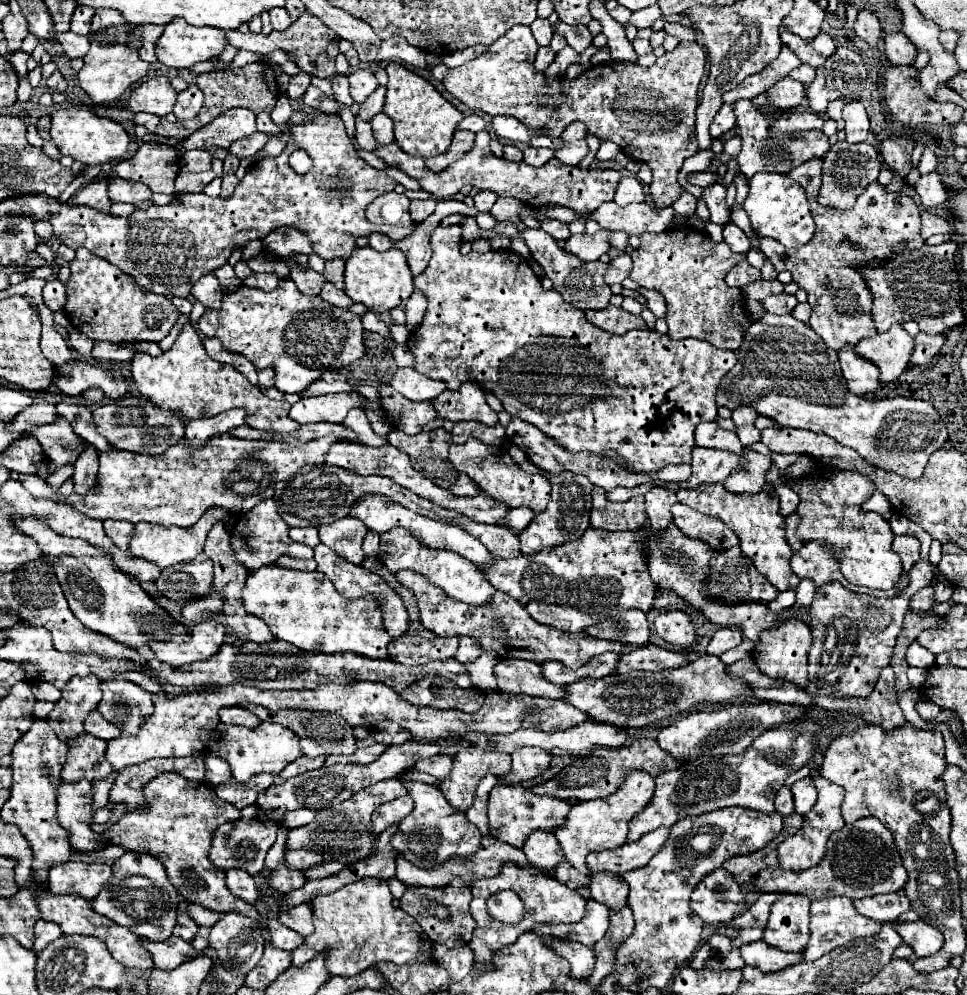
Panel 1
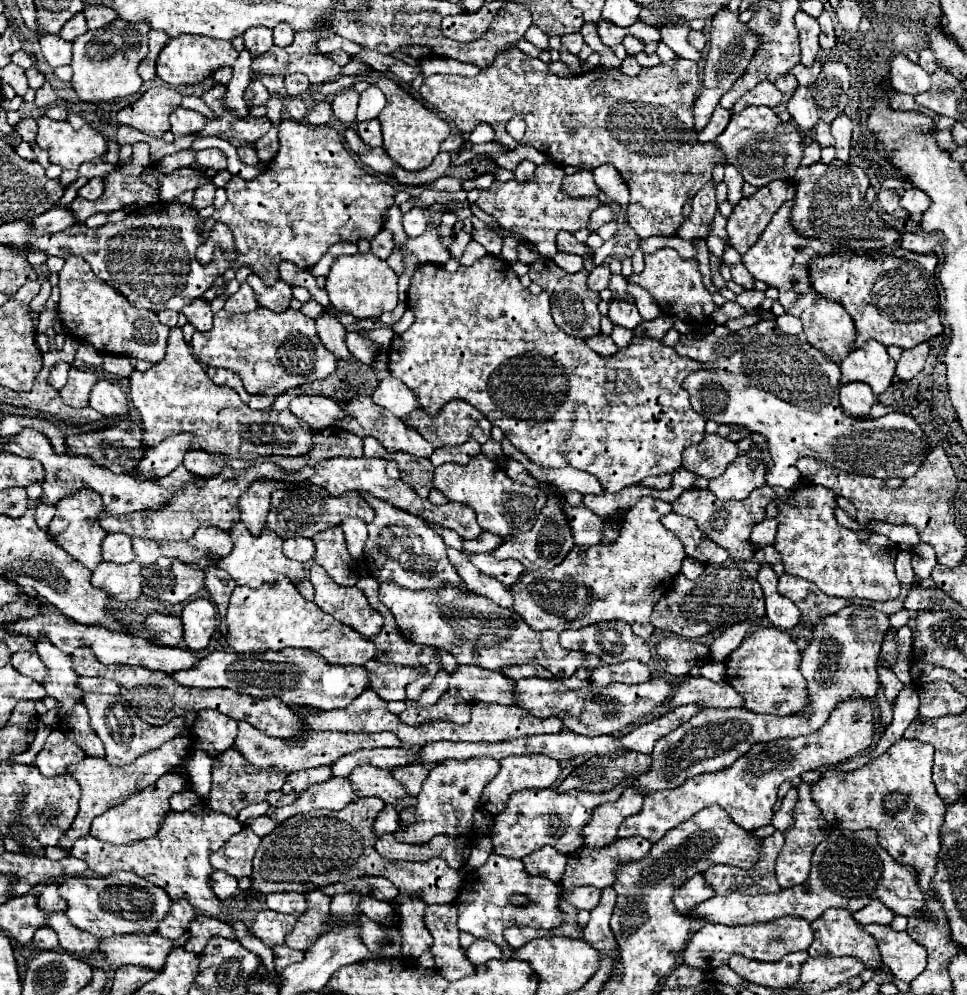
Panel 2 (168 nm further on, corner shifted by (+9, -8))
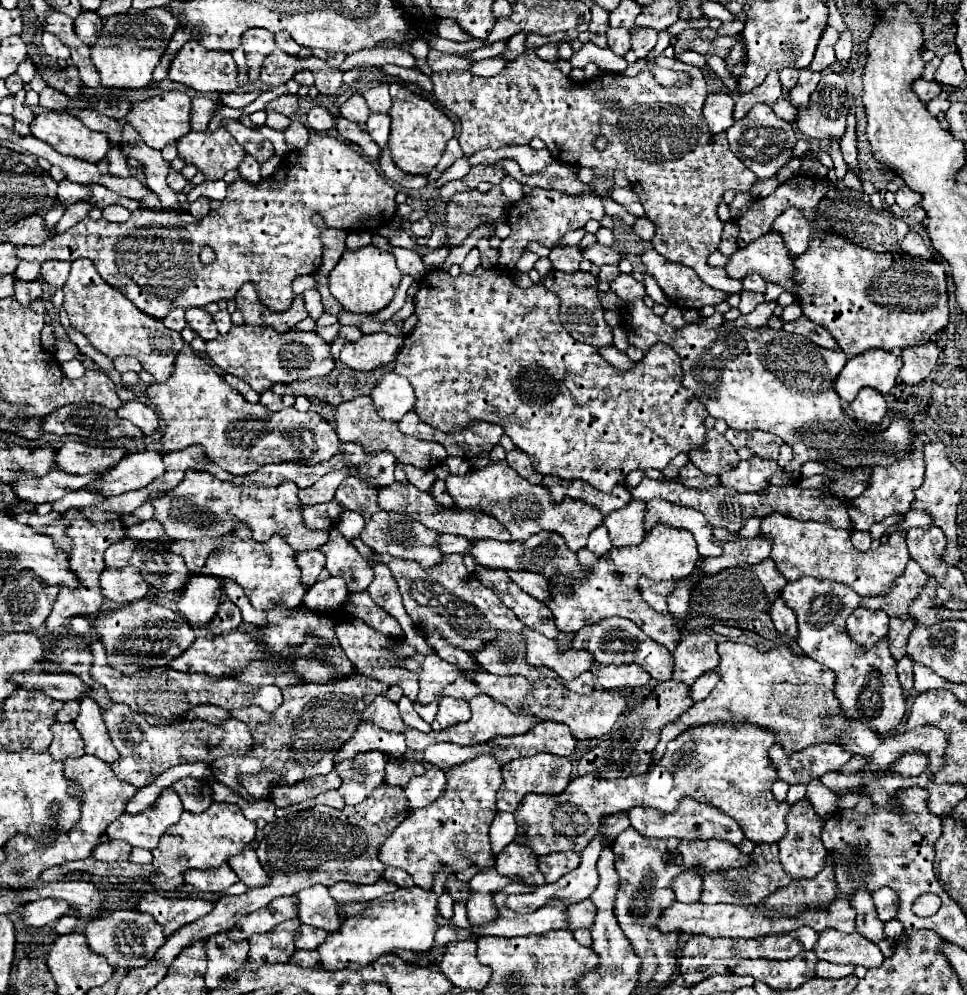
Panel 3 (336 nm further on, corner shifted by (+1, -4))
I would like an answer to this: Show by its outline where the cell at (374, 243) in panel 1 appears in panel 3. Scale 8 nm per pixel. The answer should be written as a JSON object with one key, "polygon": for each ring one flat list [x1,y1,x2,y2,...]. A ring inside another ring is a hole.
{"polygon":[[392,246,390,250,396,258,396,264,400,268,402,274,412,274,416,278,424,276,424,264,422,264,422,258,412,252,412,250,406,250,406,248,400,248,400,246]]}

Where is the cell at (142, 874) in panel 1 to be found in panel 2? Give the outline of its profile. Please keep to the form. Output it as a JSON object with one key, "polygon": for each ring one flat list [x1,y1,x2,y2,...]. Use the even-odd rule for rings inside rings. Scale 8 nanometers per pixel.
{"polygon":[[114,872,106,878,84,878,74,876,60,882,60,896,66,900,68,920,98,938,108,938,116,934,152,934,158,922,166,916,172,900,164,896,162,888,156,888,148,880,134,876,132,872],[116,884,138,884,138,888,116,886]]}

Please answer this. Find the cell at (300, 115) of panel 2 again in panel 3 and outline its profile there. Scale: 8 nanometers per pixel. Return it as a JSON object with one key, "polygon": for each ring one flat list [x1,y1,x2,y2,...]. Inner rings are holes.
{"polygon":[[284,94,284,96,278,96,276,100,268,102,266,108,274,108,276,112,280,112,284,116,292,116,298,110,298,104,300,104,298,94]]}

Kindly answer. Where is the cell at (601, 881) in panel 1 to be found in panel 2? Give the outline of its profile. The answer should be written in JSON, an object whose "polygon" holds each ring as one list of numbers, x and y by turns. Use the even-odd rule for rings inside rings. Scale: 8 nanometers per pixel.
{"polygon":[[606,888,602,890,600,894,600,904,590,912,590,922,584,930,584,940,588,944,592,944,592,948,596,948,600,954,608,954,614,958,614,964,612,964,612,974,616,978,622,976,622,968,620,968,620,958,618,958,618,944,616,944,616,938,610,930,610,916,612,916,612,910,614,910,614,904,616,904,616,892,612,888]]}

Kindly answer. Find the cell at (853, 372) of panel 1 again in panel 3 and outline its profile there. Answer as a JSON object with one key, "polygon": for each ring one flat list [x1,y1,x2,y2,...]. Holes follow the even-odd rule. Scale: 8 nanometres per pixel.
{"polygon":[[862,388,858,396,850,402,856,420,866,424,878,424,886,414,886,400,874,388]]}

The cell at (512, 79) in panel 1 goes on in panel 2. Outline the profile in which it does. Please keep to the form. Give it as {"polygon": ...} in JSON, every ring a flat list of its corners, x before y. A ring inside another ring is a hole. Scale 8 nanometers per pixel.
{"polygon":[[516,46,508,52,498,54,498,60,482,68,478,76,426,76,420,86,420,96,430,102,448,120,454,120,456,128,470,134,478,124,486,122,494,130,494,142,514,150,516,142,506,132,506,124,512,116,520,116,526,122,524,142,542,152,548,160,558,166,580,166,590,164,594,168,602,164,612,164,630,190,628,222,640,238,650,236,676,236,684,222,682,206,696,196,712,180,712,170,716,164,726,166,728,160,716,142,700,142,694,130,694,100,698,92,698,66,692,60,668,60,654,68,642,68,634,78,624,76,616,68,598,66,590,72,578,76,560,78,554,76,540,58,530,58]]}

